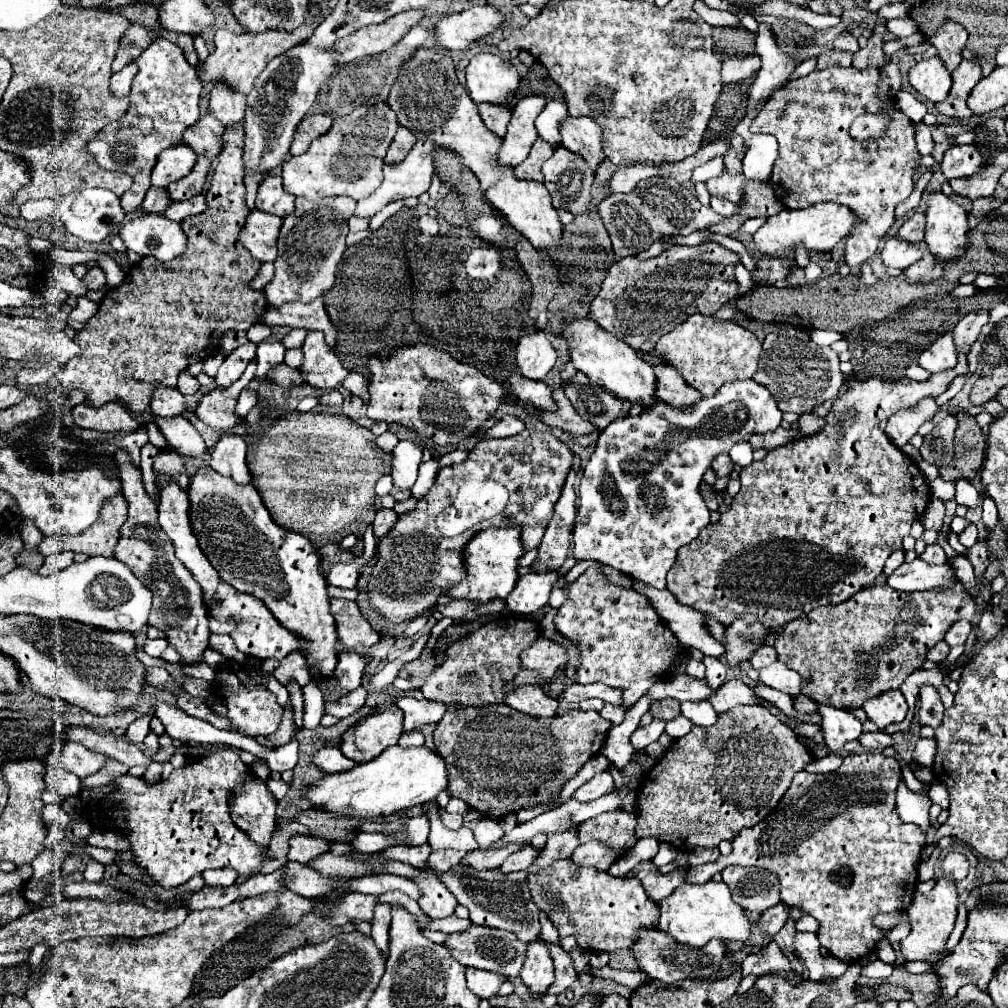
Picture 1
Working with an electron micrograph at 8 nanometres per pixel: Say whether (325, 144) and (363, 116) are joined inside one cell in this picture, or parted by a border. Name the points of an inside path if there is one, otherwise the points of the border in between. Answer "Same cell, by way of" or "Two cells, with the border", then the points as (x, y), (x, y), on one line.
Same cell, by way of (346, 126)

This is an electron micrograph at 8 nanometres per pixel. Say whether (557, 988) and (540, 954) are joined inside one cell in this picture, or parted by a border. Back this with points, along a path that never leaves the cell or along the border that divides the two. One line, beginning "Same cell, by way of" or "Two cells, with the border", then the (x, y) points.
Two cells, with the border (546, 994), (547, 988), (554, 982), (555, 979), (554, 962), (551, 956), (551, 949), (549, 948), (550, 944)

